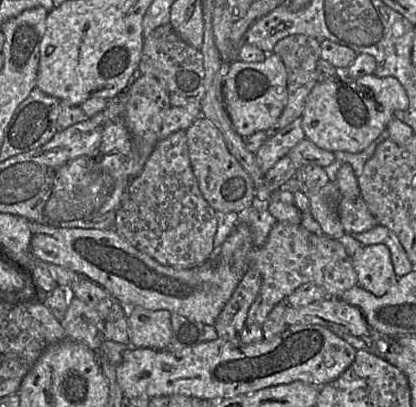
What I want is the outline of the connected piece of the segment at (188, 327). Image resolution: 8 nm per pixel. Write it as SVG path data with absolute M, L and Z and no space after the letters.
M171 314L172 338L165 350L180 354L202 342L216 339L215 327L193 321L179 314Z

